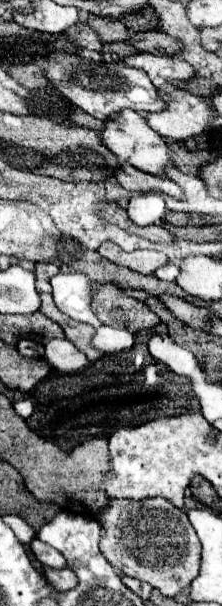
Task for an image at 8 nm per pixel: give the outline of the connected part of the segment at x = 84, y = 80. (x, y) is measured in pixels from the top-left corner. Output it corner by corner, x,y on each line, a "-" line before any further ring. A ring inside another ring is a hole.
51,51
45,61
47,65
43,67
43,75
49,79
49,83
75,107
83,109
85,113
97,119
107,119
125,107
141,113
155,113
165,109
163,99
159,99
157,89
153,87
145,71
127,67
125,63
95,63
75,53
63,51

